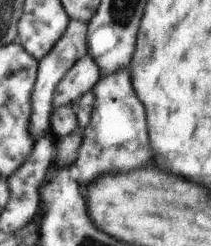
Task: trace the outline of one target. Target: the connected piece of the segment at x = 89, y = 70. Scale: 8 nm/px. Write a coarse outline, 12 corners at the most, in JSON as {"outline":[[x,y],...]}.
{"outline":[[85,54],[58,83],[53,108],[75,106],[101,79]]}

